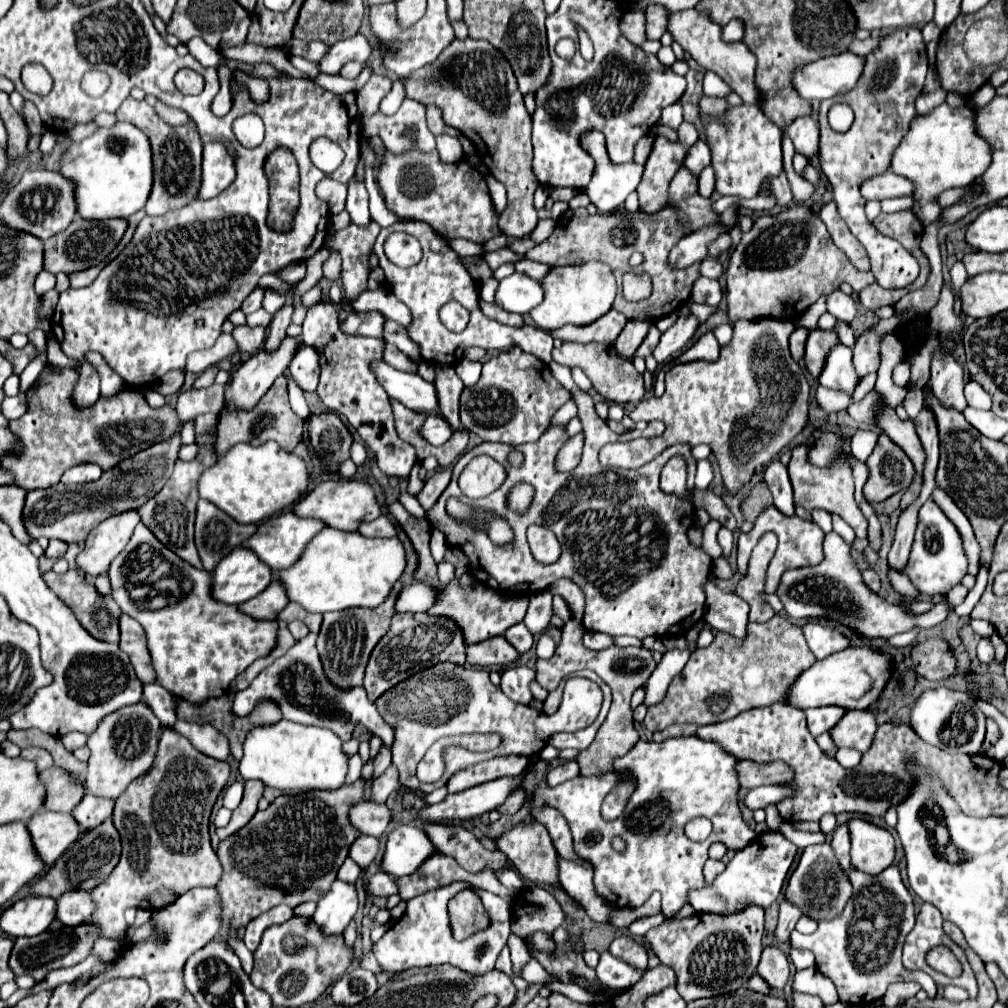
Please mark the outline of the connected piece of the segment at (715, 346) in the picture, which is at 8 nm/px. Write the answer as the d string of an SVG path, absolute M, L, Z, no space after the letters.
M706 332L698 338L694 346L690 346L686 352L682 352L674 362L692 362L692 360L716 360L720 354L720 344L712 332Z

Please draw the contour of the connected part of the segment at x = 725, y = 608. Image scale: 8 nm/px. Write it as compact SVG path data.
M708 574L708 582L704 582L706 594L706 622L710 622L716 630L730 632L738 638L746 636L748 624L748 604L742 598L732 596L716 586L716 576Z

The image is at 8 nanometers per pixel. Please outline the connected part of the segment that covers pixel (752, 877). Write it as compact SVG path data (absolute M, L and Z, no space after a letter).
M772 830L764 832L756 836L752 844L736 852L736 856L728 862L726 870L714 880L712 886L692 890L690 904L694 906L696 912L714 912L714 914L734 914L752 904L768 908L772 902L776 902L796 854L798 848L786 838L782 838L778 832Z

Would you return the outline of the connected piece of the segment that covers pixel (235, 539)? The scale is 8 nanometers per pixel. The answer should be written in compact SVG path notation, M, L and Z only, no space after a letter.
M198 500L194 528L196 548L206 570L212 570L224 558L226 550L242 544L244 538L256 532L256 524L236 524L236 520L208 500Z

